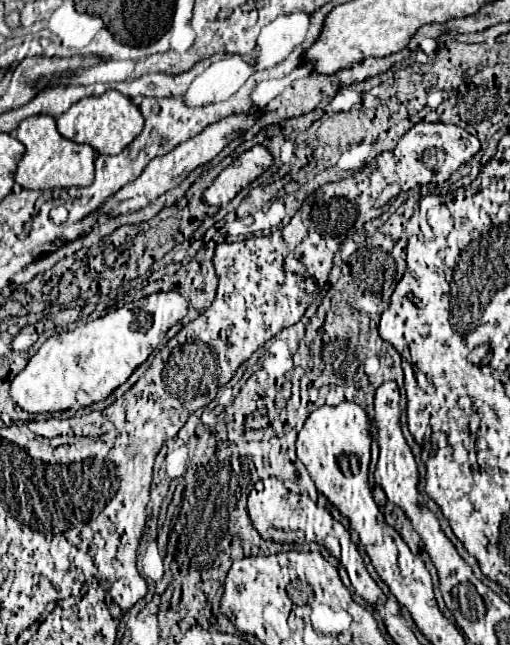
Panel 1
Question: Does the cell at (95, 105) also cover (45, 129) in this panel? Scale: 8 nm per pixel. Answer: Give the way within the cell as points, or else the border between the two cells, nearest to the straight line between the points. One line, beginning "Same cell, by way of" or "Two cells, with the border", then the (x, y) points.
Two cells, with the border (56, 119), (57, 130), (63, 138), (72, 140), (77, 144), (88, 144), (93, 148), (95, 156)

